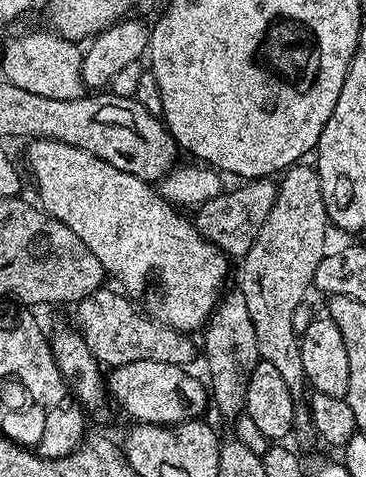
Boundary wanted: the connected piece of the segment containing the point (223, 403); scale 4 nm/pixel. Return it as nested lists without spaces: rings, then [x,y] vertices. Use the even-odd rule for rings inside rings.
[[[230,289],[218,300],[218,306],[206,322],[206,371],[210,374],[208,391],[212,403],[219,407],[230,421],[234,421],[246,410],[248,380],[252,378],[252,369],[260,361],[256,345],[256,329],[252,329],[252,316],[248,314],[248,305],[244,305],[241,291]]]

